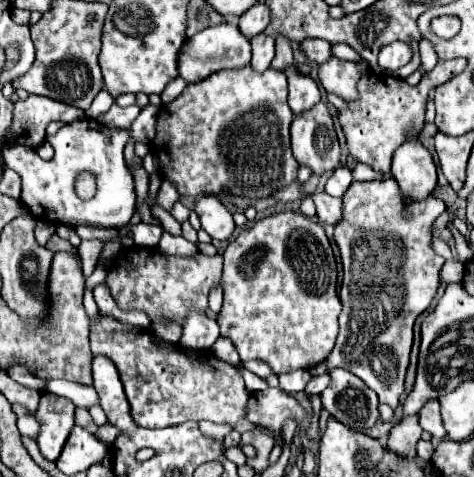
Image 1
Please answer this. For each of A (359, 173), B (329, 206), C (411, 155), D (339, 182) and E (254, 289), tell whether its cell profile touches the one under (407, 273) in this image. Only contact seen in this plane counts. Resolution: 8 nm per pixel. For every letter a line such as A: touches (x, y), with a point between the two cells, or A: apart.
A: touches (365, 181)
B: touches (341, 211)
C: touches (406, 195)
D: touches (347, 188)
E: touches (338, 324)

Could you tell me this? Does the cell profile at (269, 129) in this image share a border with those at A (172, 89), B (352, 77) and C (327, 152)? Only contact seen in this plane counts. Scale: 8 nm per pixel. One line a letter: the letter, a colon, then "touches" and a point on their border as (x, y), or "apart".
A: touches (176, 97)
B: apart
C: touches (290, 141)

